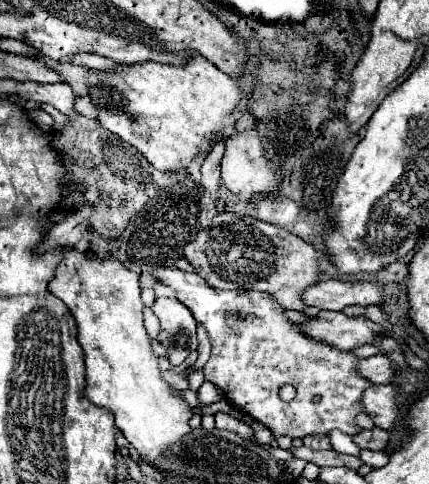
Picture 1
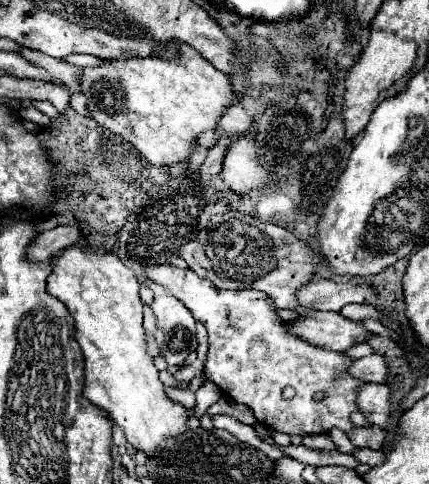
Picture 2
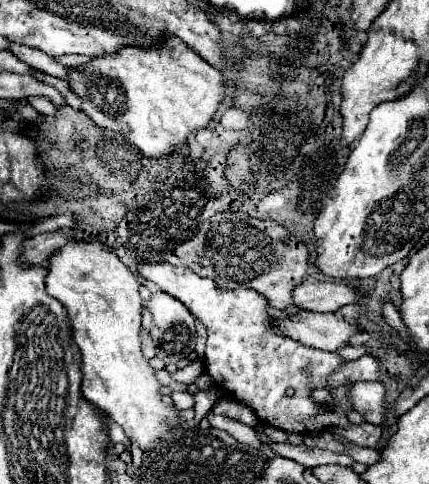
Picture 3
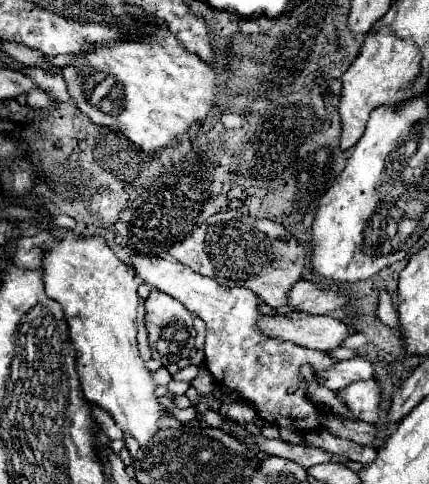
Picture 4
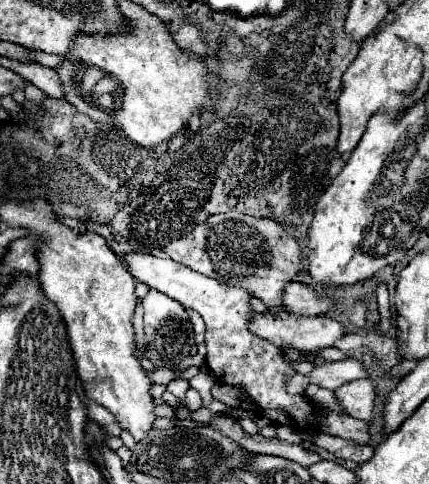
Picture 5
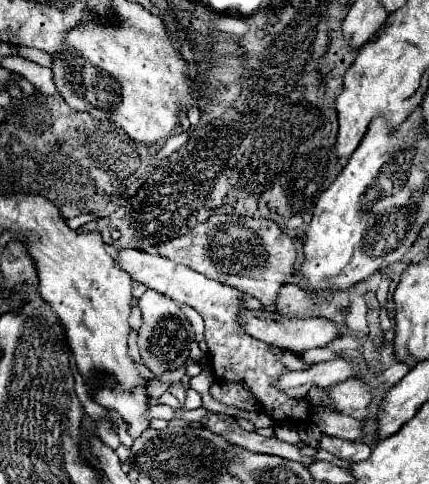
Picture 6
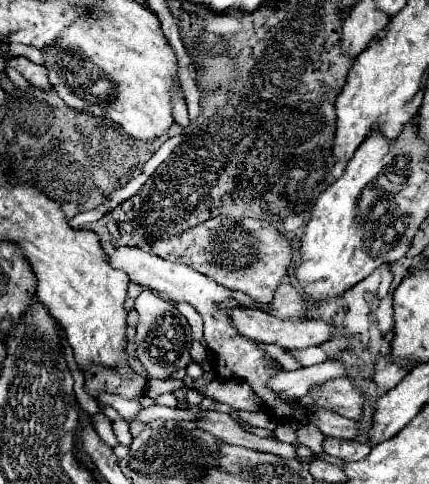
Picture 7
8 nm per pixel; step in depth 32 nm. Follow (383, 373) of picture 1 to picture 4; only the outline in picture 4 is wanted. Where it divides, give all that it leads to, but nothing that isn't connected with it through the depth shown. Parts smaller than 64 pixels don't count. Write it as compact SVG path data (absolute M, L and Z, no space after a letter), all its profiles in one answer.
M366 356L344 360L344 362L336 364L336 368L332 368L332 372L328 372L328 376L324 376L324 386L336 392L356 380L370 380L370 378L374 378L374 368L376 368L374 362L368 360Z

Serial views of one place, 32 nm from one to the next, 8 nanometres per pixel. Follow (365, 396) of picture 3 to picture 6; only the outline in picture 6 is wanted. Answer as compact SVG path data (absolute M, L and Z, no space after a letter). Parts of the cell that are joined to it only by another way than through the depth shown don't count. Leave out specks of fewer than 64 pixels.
M346 380L344 384L336 384L336 388L330 388L328 392L338 412L344 412L356 420L366 420L368 406L372 402L372 392L366 382Z

